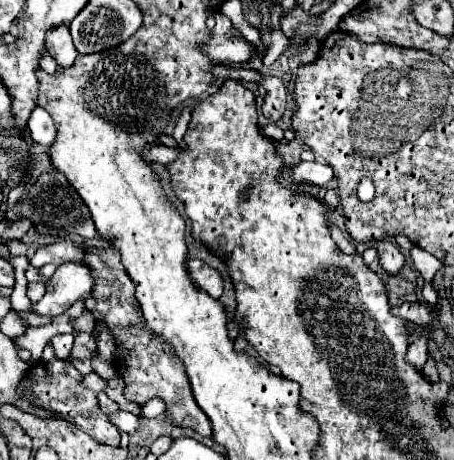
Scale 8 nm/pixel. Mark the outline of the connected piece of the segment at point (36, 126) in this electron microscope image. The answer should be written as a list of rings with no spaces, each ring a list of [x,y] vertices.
[[[39,106],[31,112],[27,130],[31,134],[31,140],[41,146],[51,146],[55,142],[55,124],[51,122],[51,116]]]

